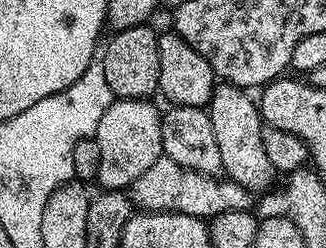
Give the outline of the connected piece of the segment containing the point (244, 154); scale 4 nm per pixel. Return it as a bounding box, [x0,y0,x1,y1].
[208,83,279,193]

